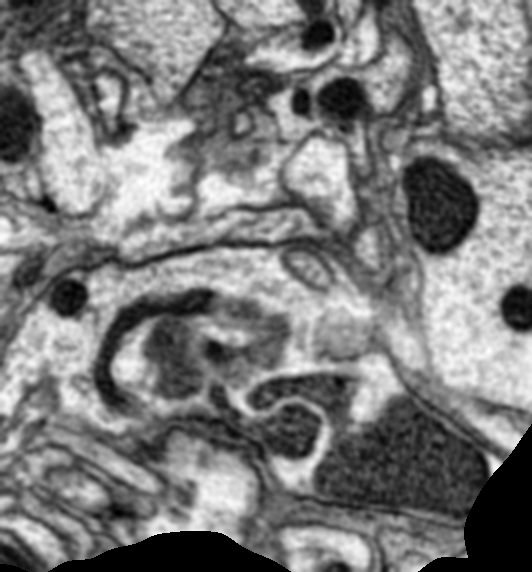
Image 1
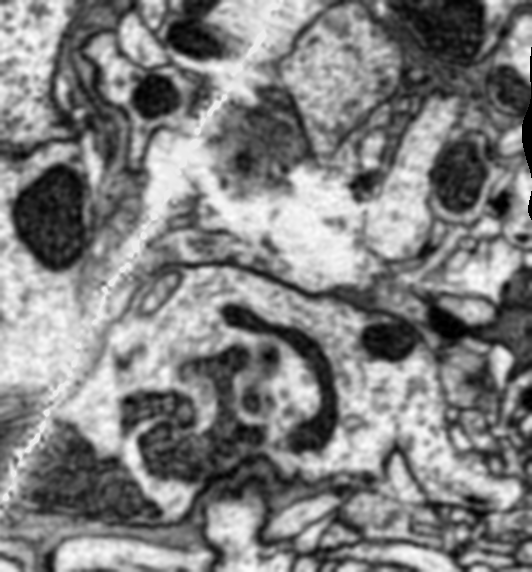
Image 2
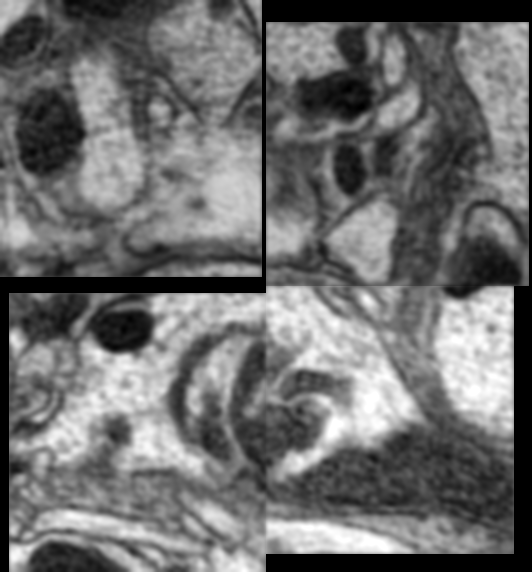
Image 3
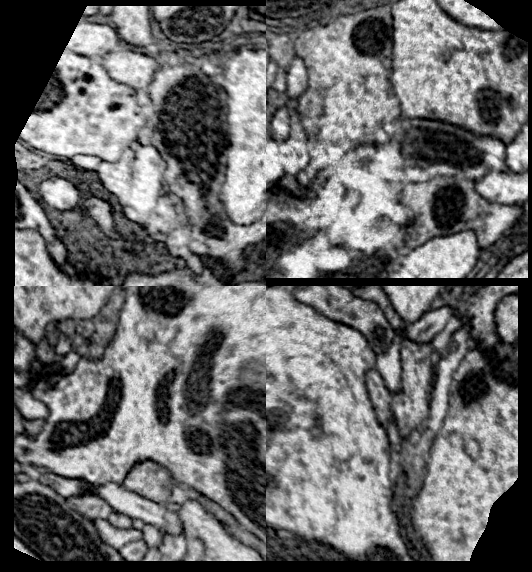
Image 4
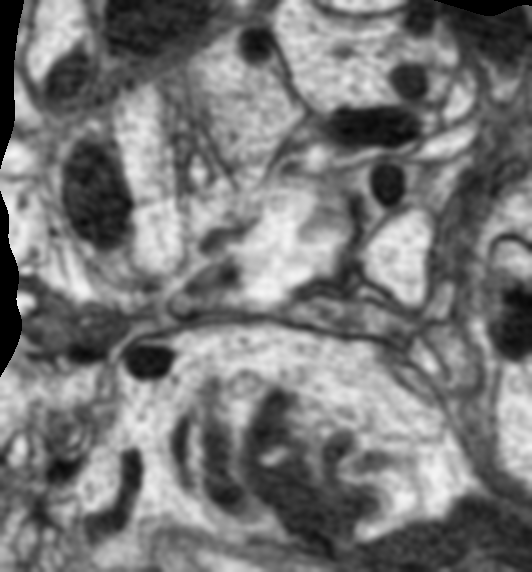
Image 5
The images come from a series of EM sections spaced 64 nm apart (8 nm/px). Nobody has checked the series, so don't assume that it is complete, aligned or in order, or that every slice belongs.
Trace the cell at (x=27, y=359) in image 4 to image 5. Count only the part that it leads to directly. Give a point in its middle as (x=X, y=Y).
(x=41, y=452)

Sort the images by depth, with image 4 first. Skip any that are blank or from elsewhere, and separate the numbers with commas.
4, 5, 3, 2, 1

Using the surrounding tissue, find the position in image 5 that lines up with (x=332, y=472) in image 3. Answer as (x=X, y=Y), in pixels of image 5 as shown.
(x=402, y=541)

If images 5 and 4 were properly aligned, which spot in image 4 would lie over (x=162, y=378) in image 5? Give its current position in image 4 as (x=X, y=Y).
(x=167, y=322)

